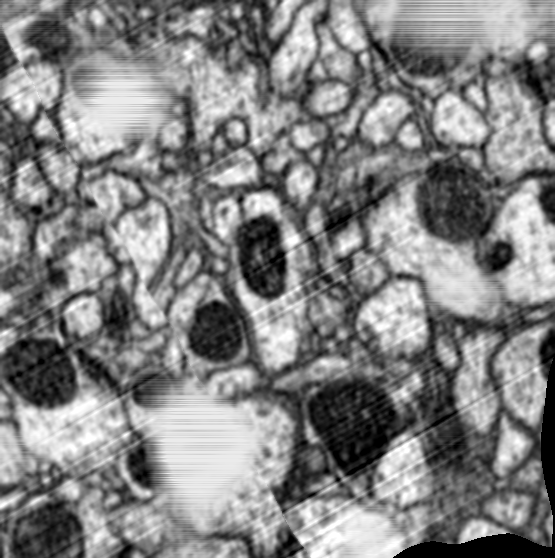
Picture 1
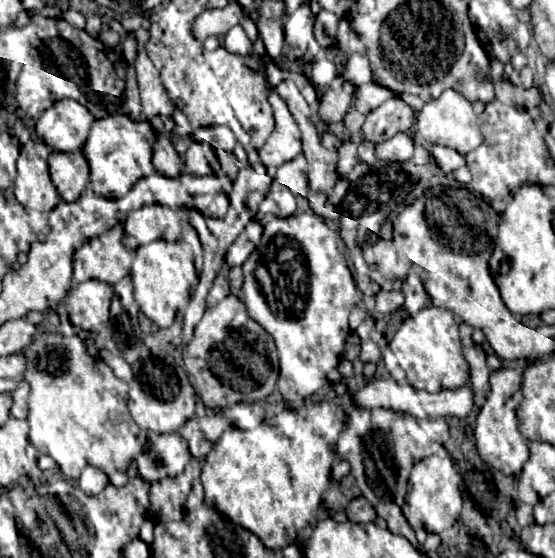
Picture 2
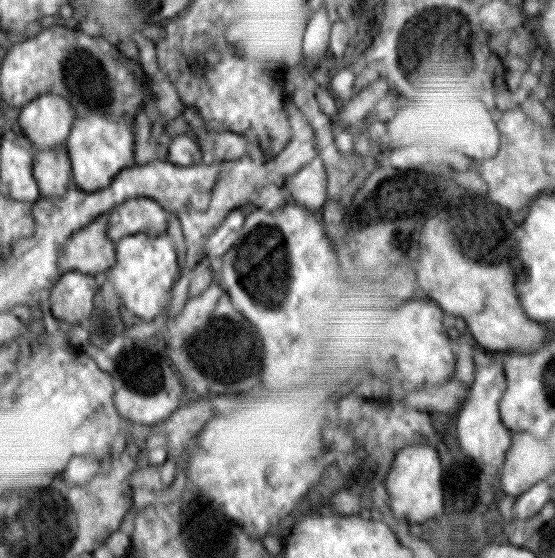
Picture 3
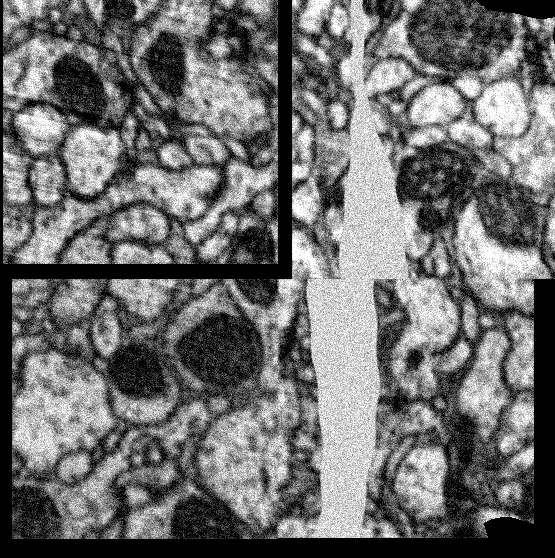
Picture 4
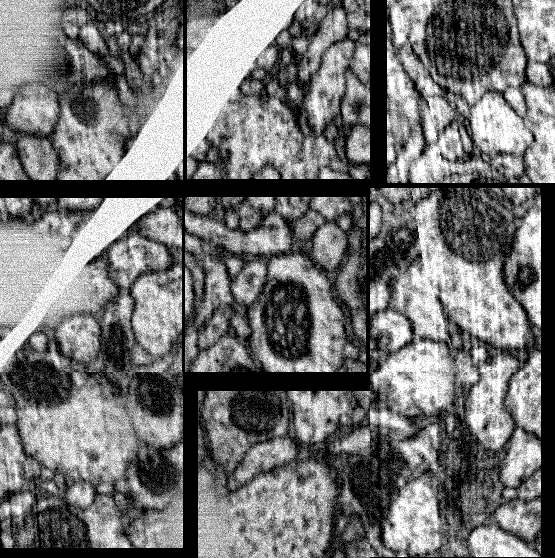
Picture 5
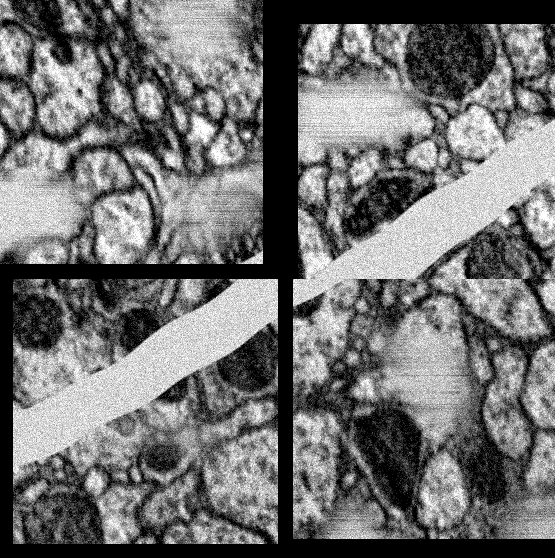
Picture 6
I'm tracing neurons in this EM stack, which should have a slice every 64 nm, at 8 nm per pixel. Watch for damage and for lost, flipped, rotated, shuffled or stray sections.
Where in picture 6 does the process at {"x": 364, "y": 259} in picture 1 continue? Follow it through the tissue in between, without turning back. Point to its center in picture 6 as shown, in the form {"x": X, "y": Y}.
{"x": 413, "y": 287}

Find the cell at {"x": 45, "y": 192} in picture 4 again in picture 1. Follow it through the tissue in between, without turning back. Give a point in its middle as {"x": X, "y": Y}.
{"x": 57, "y": 163}

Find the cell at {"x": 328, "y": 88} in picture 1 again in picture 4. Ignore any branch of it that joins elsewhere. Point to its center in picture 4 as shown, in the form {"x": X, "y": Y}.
{"x": 387, "y": 75}

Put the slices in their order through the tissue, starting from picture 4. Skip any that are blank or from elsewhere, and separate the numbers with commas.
4, 3, 2, 6, 5, 1

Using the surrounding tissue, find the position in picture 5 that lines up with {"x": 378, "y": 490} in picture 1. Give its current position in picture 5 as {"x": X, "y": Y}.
{"x": 388, "y": 538}

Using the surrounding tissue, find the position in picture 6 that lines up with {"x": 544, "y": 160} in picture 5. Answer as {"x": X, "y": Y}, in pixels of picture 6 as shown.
{"x": 544, "y": 214}

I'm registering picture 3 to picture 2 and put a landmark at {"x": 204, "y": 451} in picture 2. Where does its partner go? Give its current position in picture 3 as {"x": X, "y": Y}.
{"x": 187, "y": 442}

